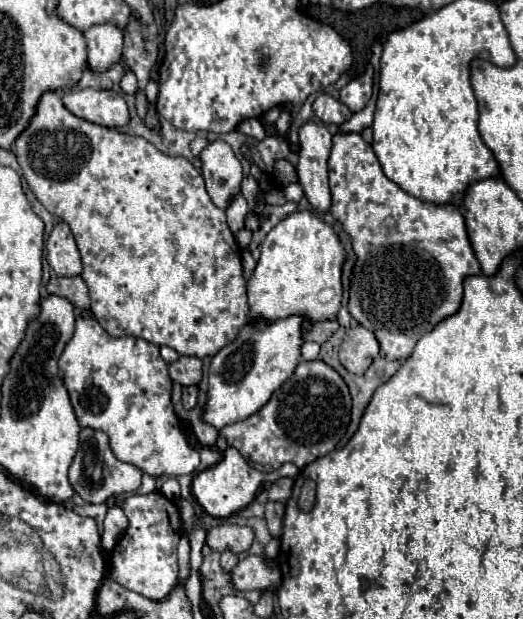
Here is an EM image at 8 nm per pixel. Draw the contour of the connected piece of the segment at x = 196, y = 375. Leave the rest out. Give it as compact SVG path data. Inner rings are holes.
M181 356L177 362L169 364L169 376L173 382L181 386L191 386L199 384L203 370L201 370L201 360L193 356Z

